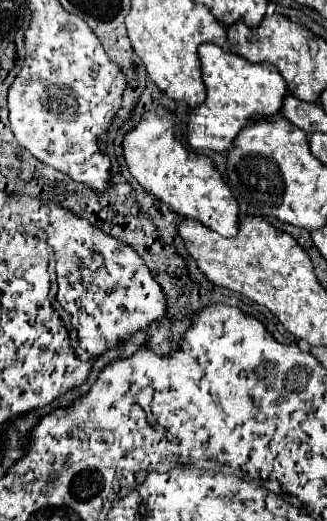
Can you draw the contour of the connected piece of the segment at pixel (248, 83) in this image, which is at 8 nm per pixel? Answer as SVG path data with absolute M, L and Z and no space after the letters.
M202 43L198 49L202 63L202 79L206 85L206 99L188 113L186 141L192 149L224 151L232 147L234 137L254 115L270 117L280 111L286 95L286 83L278 69L270 63L248 63L214 43Z

